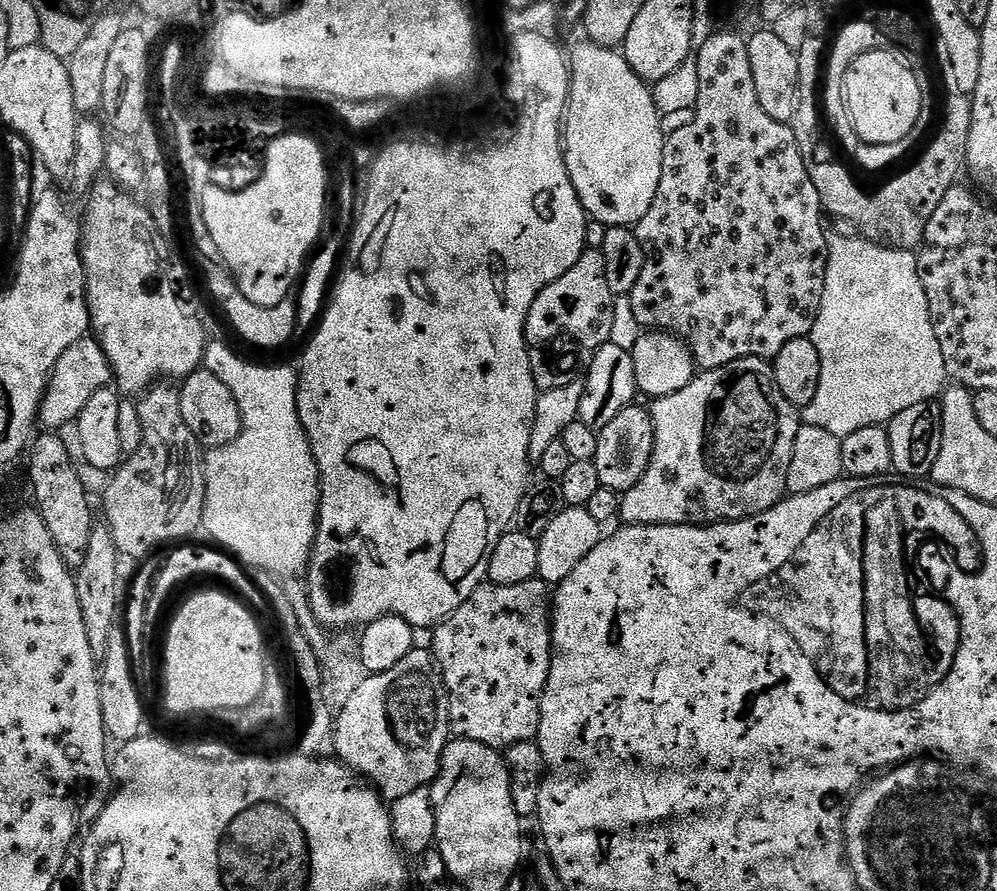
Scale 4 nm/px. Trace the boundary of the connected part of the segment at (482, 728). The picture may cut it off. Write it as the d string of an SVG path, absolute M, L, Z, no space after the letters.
M542 579L517 584L485 582L470 594L468 601L454 610L454 614L435 625L430 648L443 668L453 703L452 718L457 737L491 744L497 750L518 742L535 741L539 737L540 699L548 685L554 655L553 613L550 585Z

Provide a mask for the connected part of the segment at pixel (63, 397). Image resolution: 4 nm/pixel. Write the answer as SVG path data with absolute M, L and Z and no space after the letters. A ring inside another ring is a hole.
M85 338L74 342L66 354L58 360L58 366L52 371L52 381L48 384L48 393L42 405L42 424L48 430L60 430L63 424L79 421L82 410L98 390L109 387L113 383L112 363L104 353L99 339Z

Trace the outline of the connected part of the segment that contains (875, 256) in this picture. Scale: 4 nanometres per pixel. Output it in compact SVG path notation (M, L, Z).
M860 234L852 237L837 235L831 241L824 301L810 338L824 359L824 369L815 398L807 401L805 412L803 409L802 420L804 424L828 429L841 438L854 434L854 430L887 425L898 414L910 410L910 406L936 400L950 380L917 253L882 244Z

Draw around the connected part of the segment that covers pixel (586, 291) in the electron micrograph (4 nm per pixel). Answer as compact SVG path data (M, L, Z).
M586 250L562 278L546 286L538 294L528 315L529 341L551 342L565 336L585 346L599 346L611 341L616 321L617 293L612 293L610 265L603 251Z

